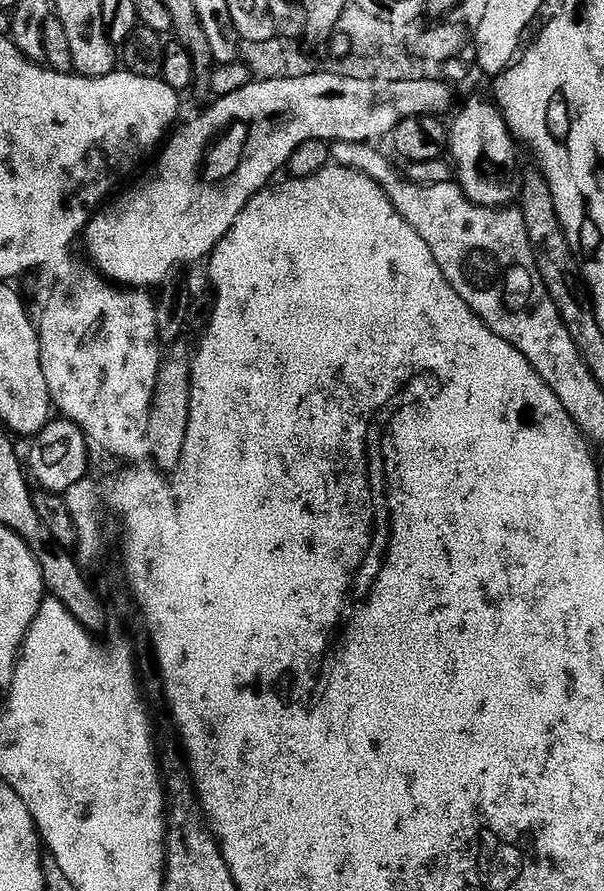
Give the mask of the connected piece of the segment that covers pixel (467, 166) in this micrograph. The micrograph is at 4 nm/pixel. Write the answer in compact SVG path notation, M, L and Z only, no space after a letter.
M468 100L460 108L460 113L453 118L447 129L447 151L452 151L450 163L454 169L455 179L460 189L466 193L476 204L484 208L506 208L517 203L522 191L522 178L520 182L520 168L516 165L516 144L514 133L508 127L504 113L488 100Z

